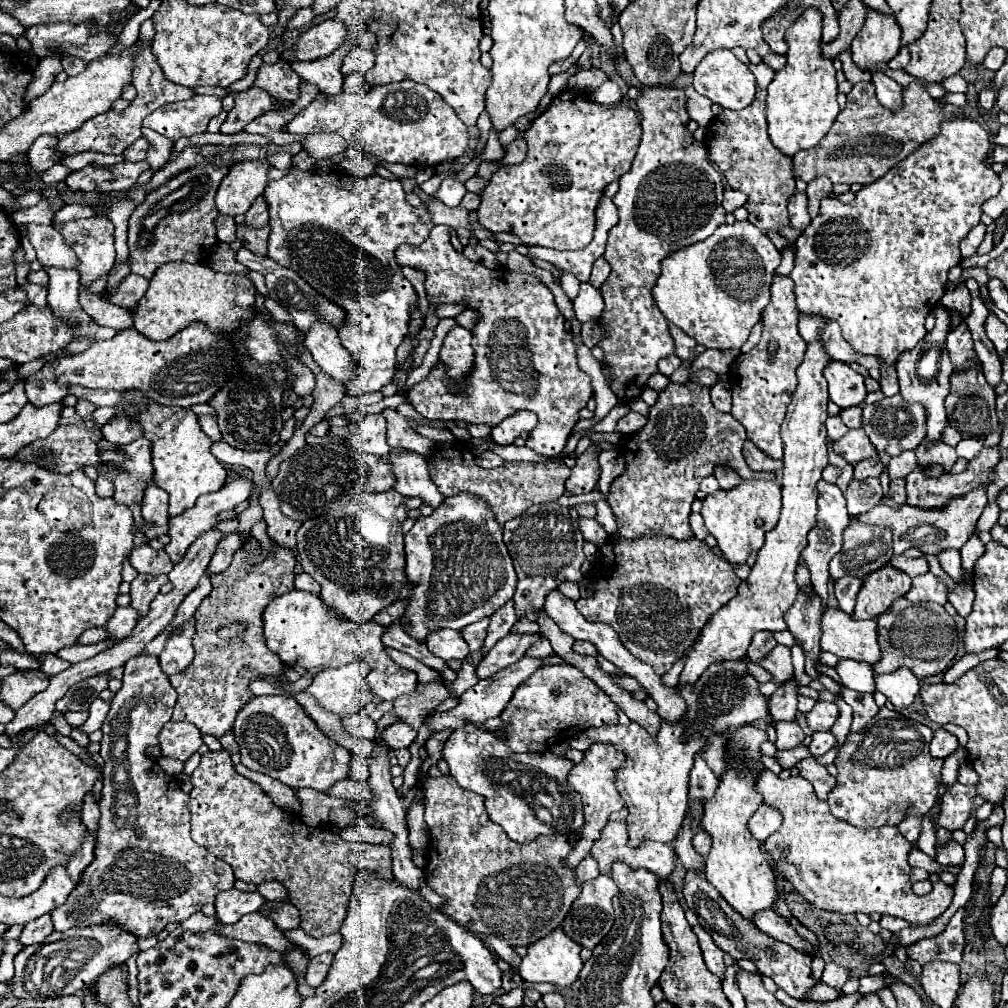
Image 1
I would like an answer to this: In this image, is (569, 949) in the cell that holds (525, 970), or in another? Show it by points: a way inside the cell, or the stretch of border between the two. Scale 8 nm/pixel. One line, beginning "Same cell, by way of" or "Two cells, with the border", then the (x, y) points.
Same cell, by way of (548, 960)

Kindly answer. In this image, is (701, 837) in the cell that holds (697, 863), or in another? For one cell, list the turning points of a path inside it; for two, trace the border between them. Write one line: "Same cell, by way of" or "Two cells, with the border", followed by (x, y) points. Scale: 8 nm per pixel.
Two cells, with the border (694, 835), (692, 839), (693, 848), (695, 848), (695, 850), (699, 854), (701, 854), (701, 856), (706, 857)

